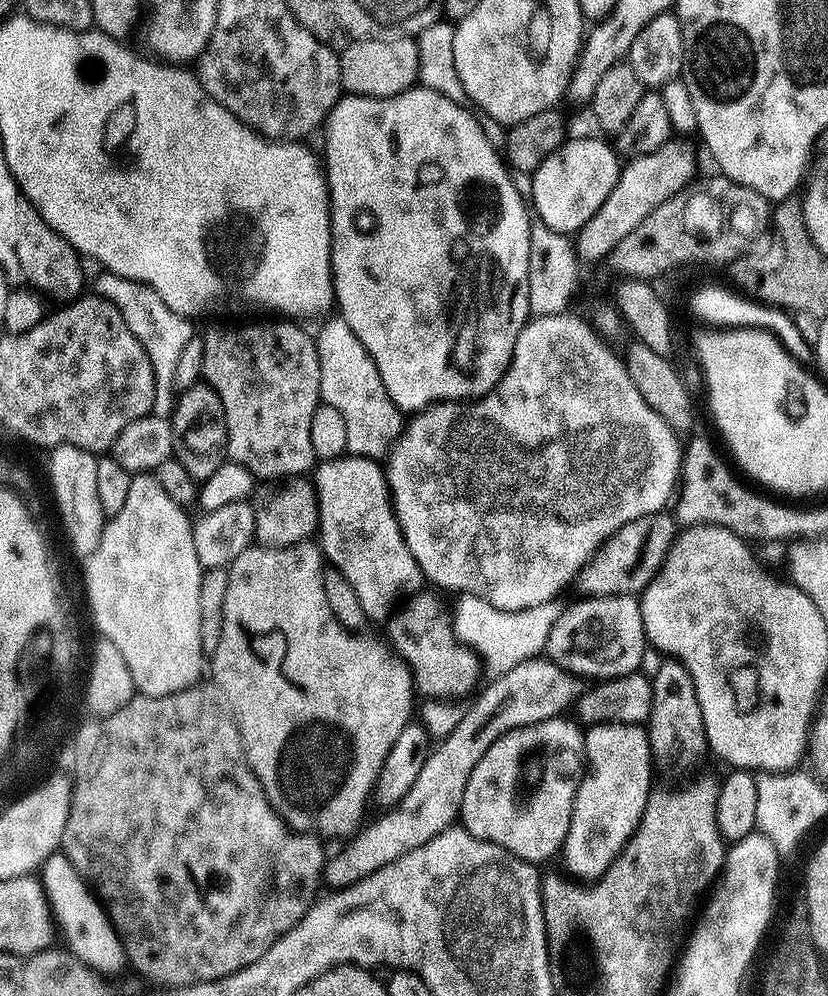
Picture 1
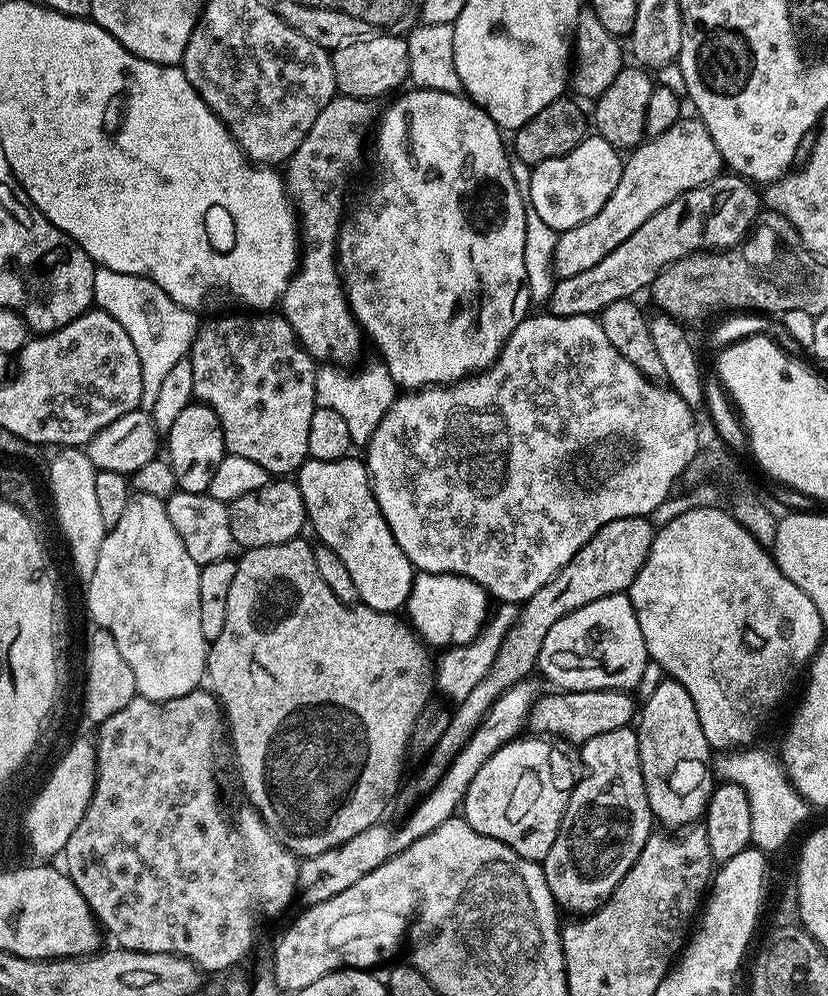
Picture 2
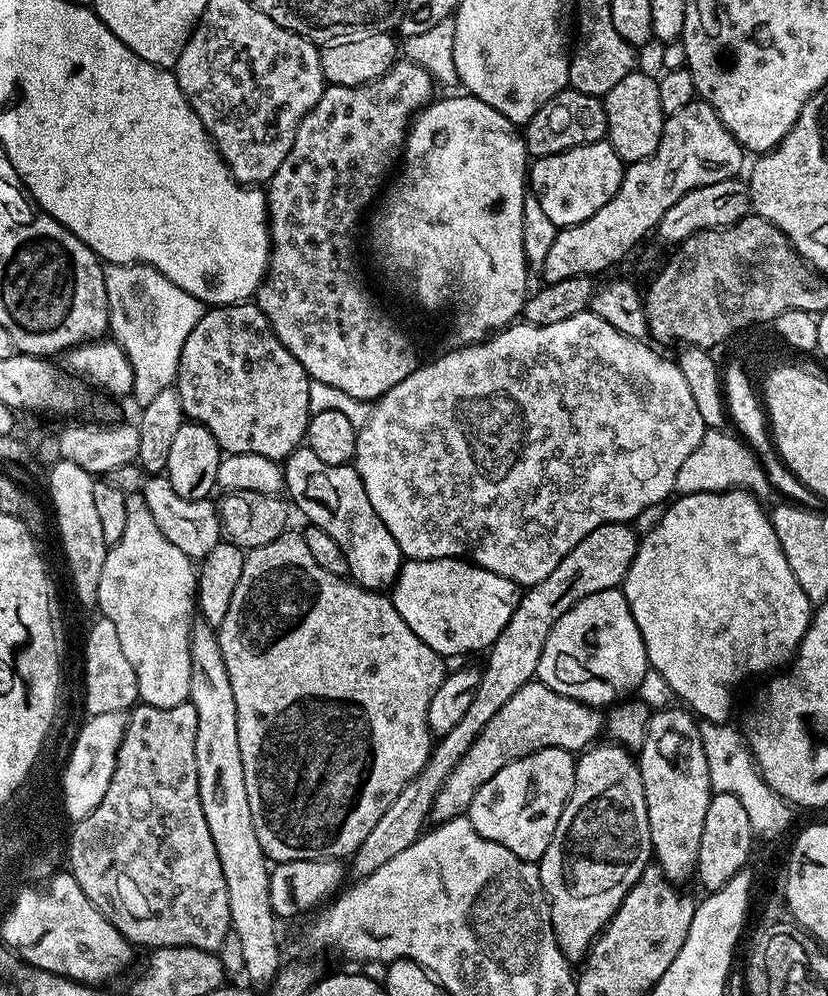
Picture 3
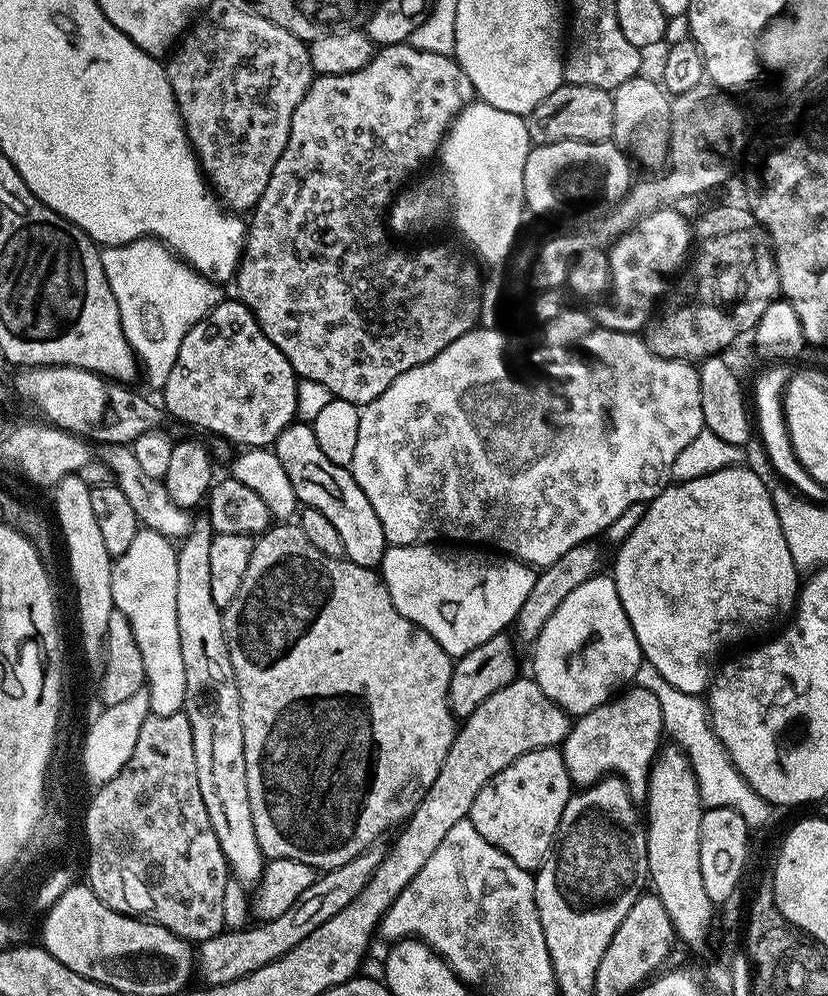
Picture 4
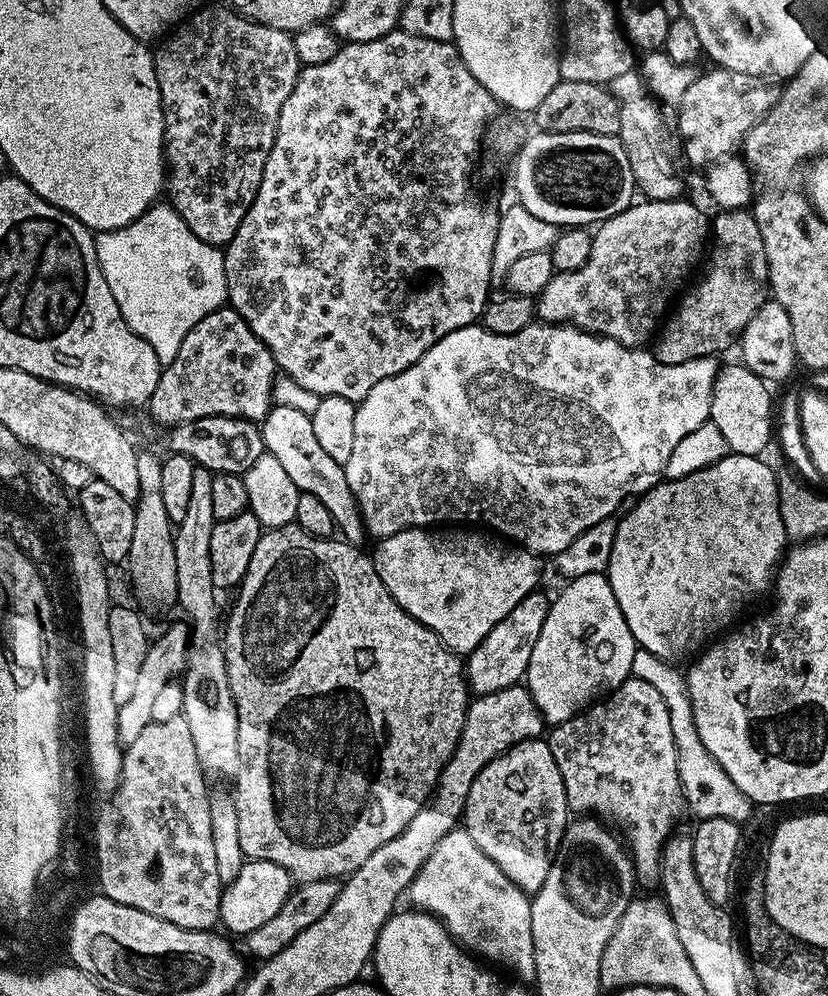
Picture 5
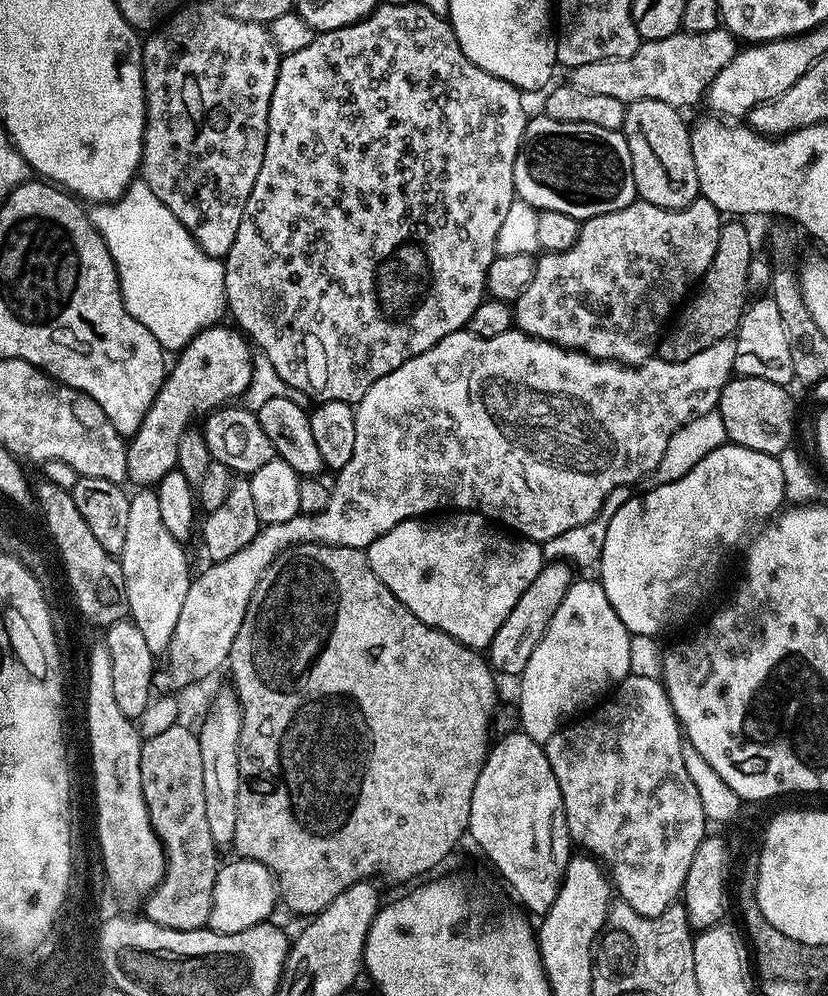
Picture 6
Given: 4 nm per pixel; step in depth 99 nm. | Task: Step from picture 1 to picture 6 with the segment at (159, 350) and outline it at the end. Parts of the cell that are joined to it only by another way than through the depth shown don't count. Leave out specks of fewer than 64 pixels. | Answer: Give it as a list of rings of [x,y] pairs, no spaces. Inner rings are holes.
[[[143,179],[133,180],[131,187],[119,200],[95,205],[91,210],[92,225],[106,242],[116,267],[126,310],[135,320],[142,322],[150,334],[154,334],[161,348],[172,354],[179,353],[203,328],[221,323],[220,315],[226,312],[223,259],[206,255],[194,242],[186,226],[182,226],[182,222],[178,222],[178,218],[174,218],[174,214],[170,214],[162,202],[158,202],[158,194],[154,194],[154,190],[150,190]]]

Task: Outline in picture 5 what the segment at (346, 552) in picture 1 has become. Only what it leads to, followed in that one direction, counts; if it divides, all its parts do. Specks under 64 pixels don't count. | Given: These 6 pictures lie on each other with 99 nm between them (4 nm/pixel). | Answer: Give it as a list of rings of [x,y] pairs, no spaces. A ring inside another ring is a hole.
[[[274,406],[264,417],[259,430],[267,455],[278,458],[278,463],[285,468],[294,486],[298,486],[300,492],[322,498],[326,510],[330,510],[334,518],[339,535],[349,544],[363,545],[363,540],[366,540],[364,515],[360,513],[358,502],[346,482],[344,466],[334,462],[334,458],[330,458],[330,454],[322,450],[322,445],[314,435],[312,417],[302,414],[302,410],[292,409],[291,406]]]

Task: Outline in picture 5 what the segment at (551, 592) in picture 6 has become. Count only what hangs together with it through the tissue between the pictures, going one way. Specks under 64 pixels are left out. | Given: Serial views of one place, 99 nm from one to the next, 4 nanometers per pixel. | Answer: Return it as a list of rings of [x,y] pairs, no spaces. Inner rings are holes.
[[[537,590],[526,594],[490,634],[472,652],[467,653],[464,664],[464,675],[468,687],[476,696],[494,694],[498,690],[506,690],[510,686],[520,684],[528,675],[530,654],[534,654],[534,646],[538,643],[538,634],[542,634],[542,622],[546,622],[546,614],[550,603],[543,591]]]

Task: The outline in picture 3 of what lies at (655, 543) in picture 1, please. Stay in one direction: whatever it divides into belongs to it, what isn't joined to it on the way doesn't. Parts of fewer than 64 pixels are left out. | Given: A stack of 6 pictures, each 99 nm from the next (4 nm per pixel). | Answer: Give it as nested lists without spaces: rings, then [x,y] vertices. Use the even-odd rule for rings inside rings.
[[[631,523],[598,526],[598,530],[586,534],[586,538],[582,538],[582,542],[578,542],[578,546],[574,546],[574,550],[570,550],[570,554],[566,554],[566,558],[562,558],[562,562],[558,562],[558,566],[554,566],[554,570],[550,570],[542,582],[531,585],[521,595],[514,614],[510,614],[510,622],[502,626],[502,634],[498,634],[491,648],[487,649],[488,661],[482,664],[478,690],[474,690],[474,698],[470,701],[466,714],[462,714],[462,719],[458,726],[454,726],[454,730],[433,743],[426,766],[422,766],[422,770],[418,770],[410,782],[406,782],[402,794],[398,794],[398,798],[390,802],[386,814],[378,818],[378,826],[366,834],[362,846],[358,846],[358,850],[352,853],[350,872],[351,875],[353,872],[356,880],[364,880],[374,874],[378,866],[386,866],[390,858],[402,854],[402,850],[409,848],[422,835],[432,815],[434,798],[438,798],[438,790],[442,790],[446,778],[450,778],[462,754],[474,746],[474,738],[478,738],[486,722],[490,722],[490,718],[494,718],[494,714],[510,698],[514,698],[522,686],[533,683],[546,638],[558,618],[562,618],[566,610],[590,594],[620,588],[634,562],[637,543],[638,533]]]

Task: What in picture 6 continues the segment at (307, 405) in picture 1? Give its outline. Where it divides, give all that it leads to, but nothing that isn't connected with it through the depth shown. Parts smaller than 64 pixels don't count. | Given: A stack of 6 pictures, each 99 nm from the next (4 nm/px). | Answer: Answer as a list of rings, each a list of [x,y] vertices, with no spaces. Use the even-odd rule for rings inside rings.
[[[213,326],[203,328],[197,336],[190,341],[185,348],[175,357],[176,365],[167,369],[164,377],[164,385],[158,390],[158,394],[152,403],[152,409],[142,418],[142,426],[127,441],[126,468],[127,479],[133,480],[140,488],[152,488],[160,483],[166,474],[170,474],[176,468],[178,458],[178,442],[182,434],[189,431],[192,415],[195,412],[207,414],[217,408],[223,408],[239,401],[244,392],[250,386],[252,377],[253,349],[249,341],[235,327]]]

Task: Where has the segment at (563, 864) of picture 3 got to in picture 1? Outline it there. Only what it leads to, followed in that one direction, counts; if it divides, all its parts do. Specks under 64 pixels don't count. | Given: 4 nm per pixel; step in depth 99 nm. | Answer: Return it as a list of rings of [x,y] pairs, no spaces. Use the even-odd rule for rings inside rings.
[[[593,724],[584,732],[586,771],[574,798],[570,830],[562,849],[563,871],[581,881],[599,880],[628,844],[646,810],[652,784],[652,751],[647,727],[638,724]]]

